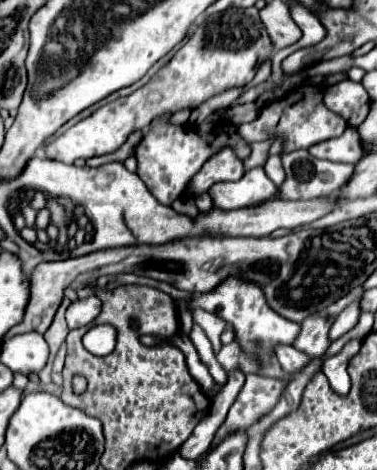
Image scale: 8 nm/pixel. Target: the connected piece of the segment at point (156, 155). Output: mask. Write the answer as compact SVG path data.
M171 115L167 117L157 117L143 141L139 143L137 151L135 151L135 157L137 157L137 175L141 177L141 181L147 185L147 189L153 193L153 197L161 203L161 205L171 205L171 201L179 199L185 195L191 179L195 177L195 173L199 173L199 169L203 167L203 163L207 159L211 159L213 155L217 155L221 149L229 147L235 151L235 155L245 161L249 155L251 155L251 149L249 149L249 143L243 141L243 137L239 137L239 129L235 123L229 123L229 121L223 121L213 127L211 133L205 133L205 135L199 135L195 131L195 127L191 125L173 125L169 123Z

